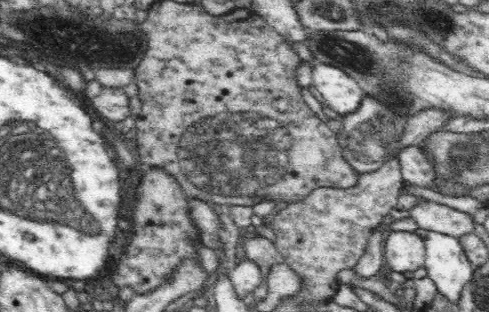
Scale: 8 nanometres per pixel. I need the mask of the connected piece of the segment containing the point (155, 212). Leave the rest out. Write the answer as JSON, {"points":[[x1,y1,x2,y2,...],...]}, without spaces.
{"points":[[161,169,147,170,141,180,145,192,139,194,139,202,135,206,137,234,127,246,127,258,119,262,117,274,113,274,115,284,129,284,137,293,148,292,163,284,172,276,173,270,177,270,177,266,185,262,185,258,199,258,191,246,193,240,201,240,191,216,187,216,189,206,183,198,178,180,167,170]]}

